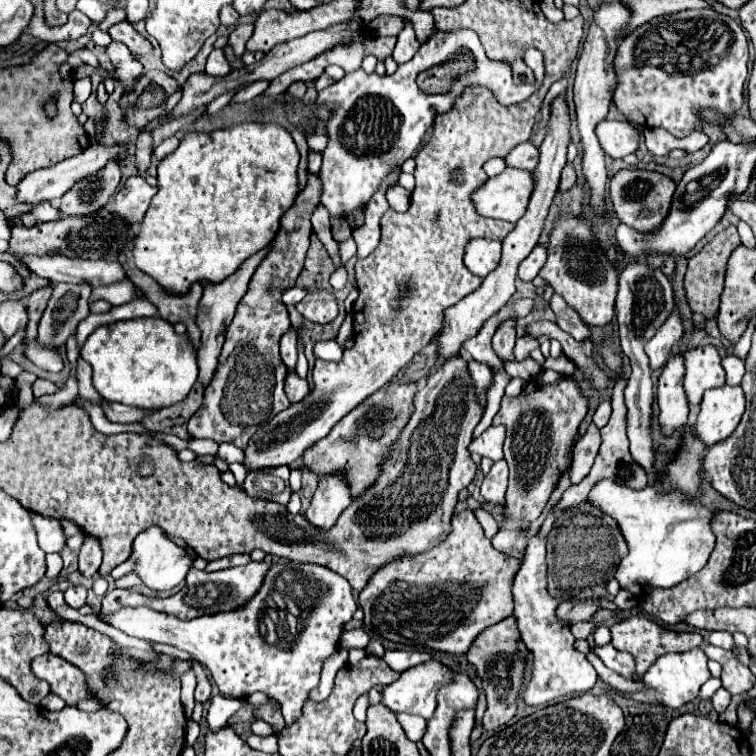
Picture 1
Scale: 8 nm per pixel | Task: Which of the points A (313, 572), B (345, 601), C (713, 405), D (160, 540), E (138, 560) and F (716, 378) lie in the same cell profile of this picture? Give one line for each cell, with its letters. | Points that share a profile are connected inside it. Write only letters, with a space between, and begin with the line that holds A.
A B
C
D E
F

